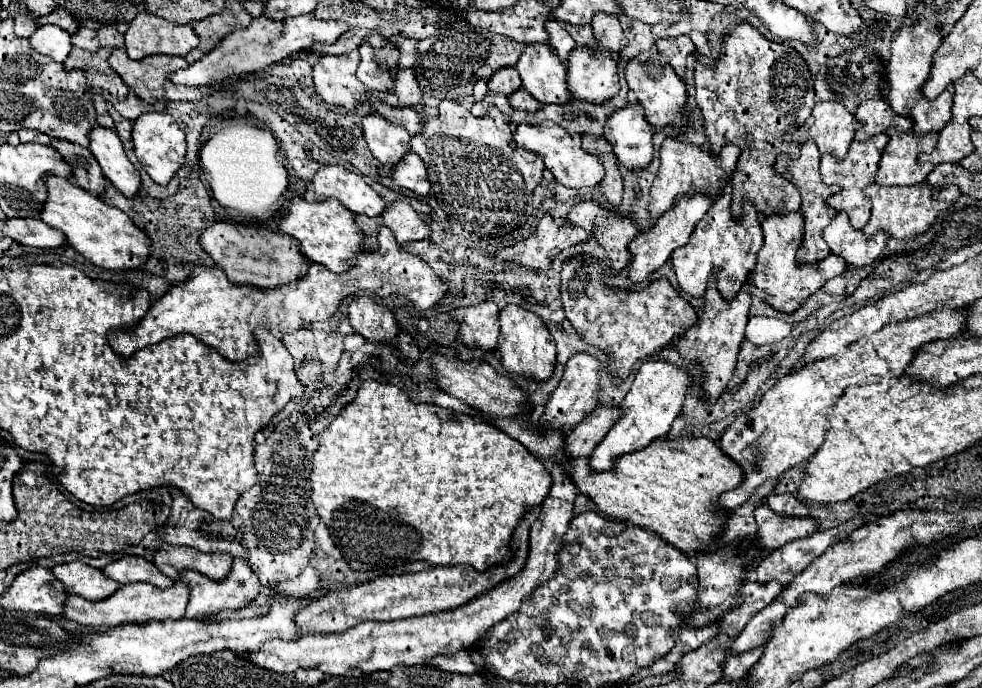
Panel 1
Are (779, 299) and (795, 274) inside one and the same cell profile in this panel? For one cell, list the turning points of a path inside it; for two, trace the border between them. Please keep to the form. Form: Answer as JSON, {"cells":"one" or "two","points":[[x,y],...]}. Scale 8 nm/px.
{"cells":"one","points":[[781,297]]}

